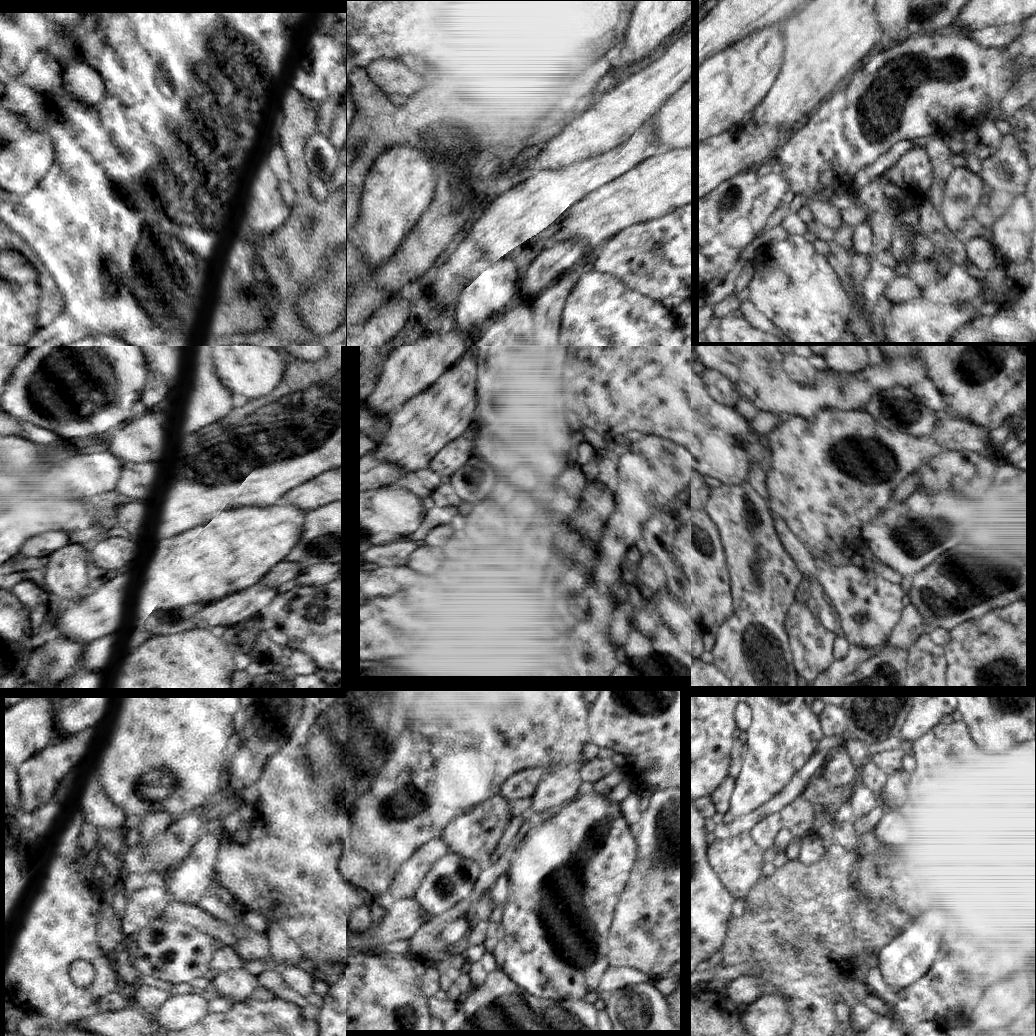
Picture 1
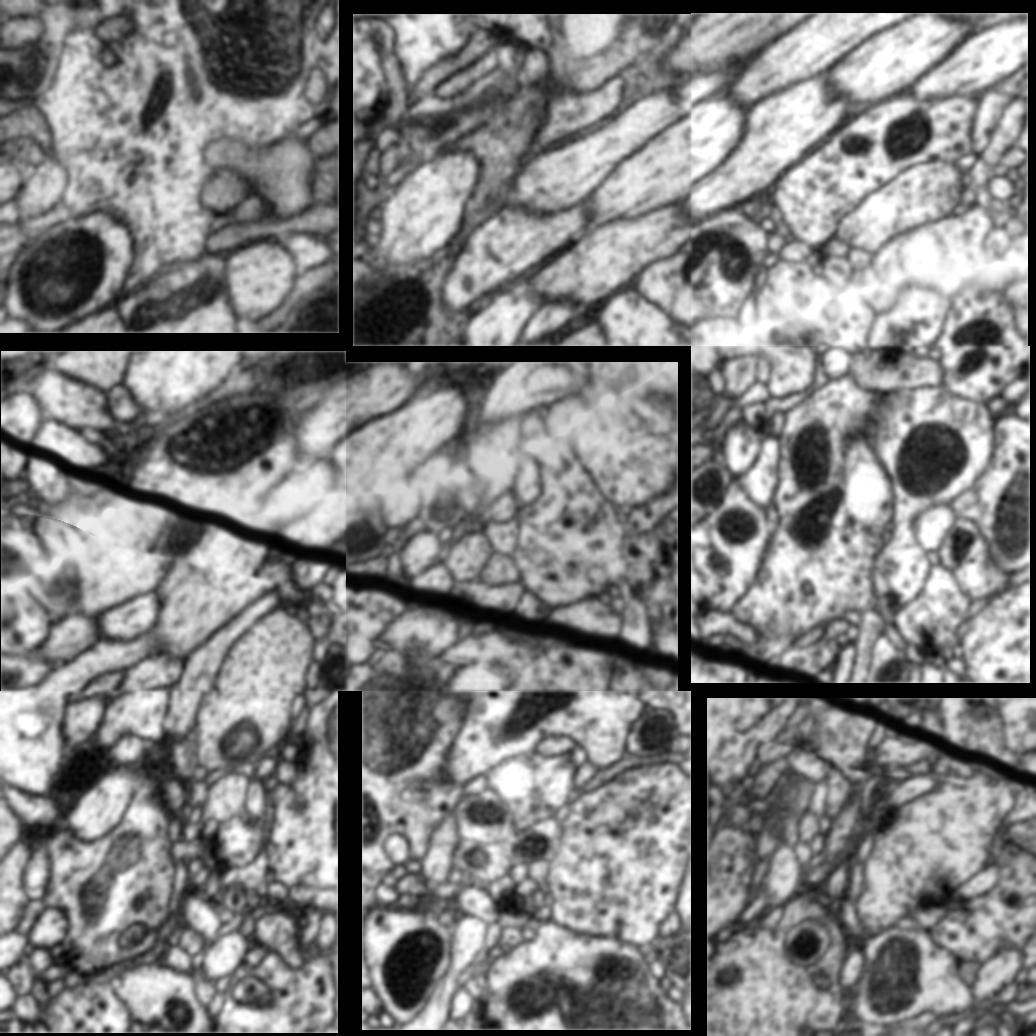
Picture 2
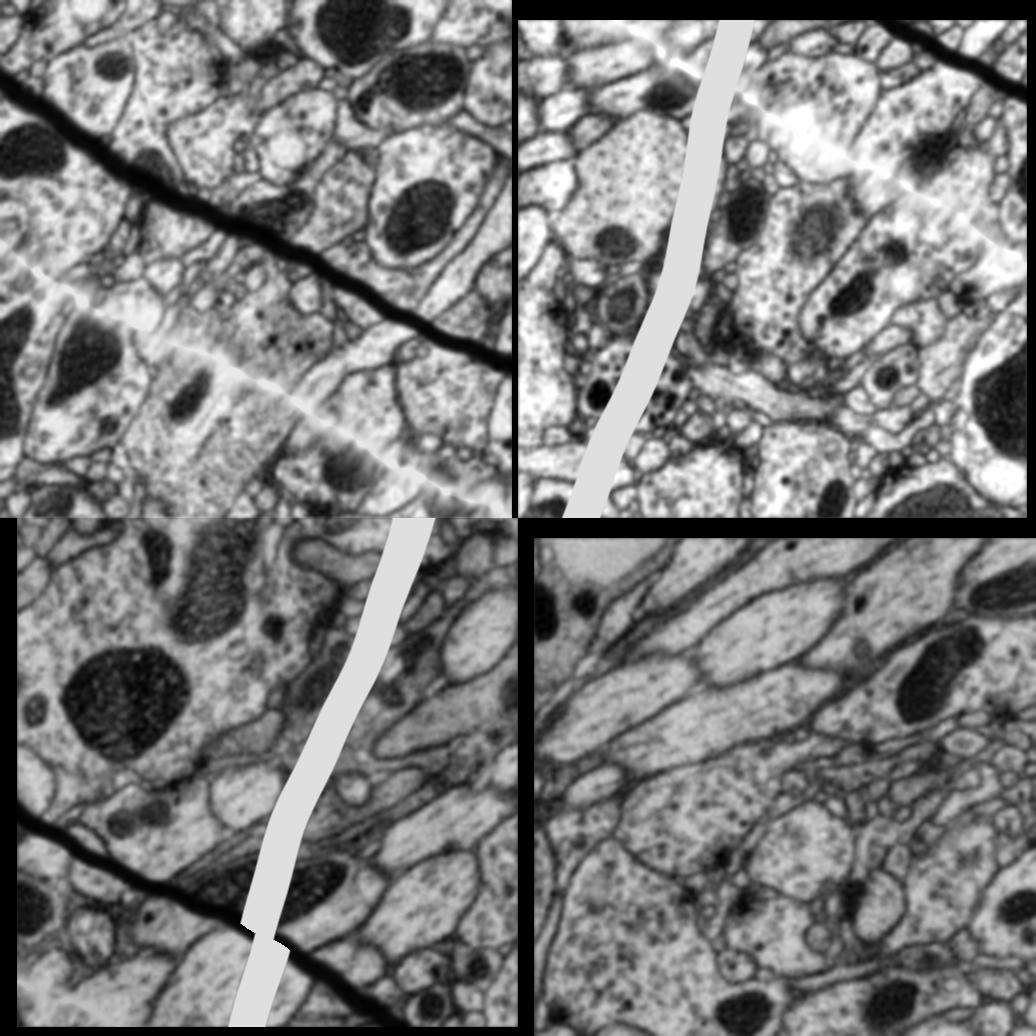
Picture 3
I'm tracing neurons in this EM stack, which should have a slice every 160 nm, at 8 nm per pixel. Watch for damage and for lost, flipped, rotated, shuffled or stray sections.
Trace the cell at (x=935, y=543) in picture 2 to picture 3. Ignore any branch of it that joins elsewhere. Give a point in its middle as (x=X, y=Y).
(x=351, y=24)

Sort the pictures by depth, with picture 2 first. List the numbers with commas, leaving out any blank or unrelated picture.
2, 1, 3

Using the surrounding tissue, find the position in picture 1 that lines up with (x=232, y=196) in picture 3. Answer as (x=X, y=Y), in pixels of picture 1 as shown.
(x=829, y=676)

